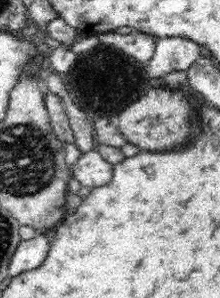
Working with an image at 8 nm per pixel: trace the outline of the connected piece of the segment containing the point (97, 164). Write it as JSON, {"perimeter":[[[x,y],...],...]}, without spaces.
{"perimeter":[[[91,151],[82,154],[72,166],[71,177],[75,178],[82,186],[97,188],[107,185],[112,178],[114,166],[107,162],[99,152]]]}

